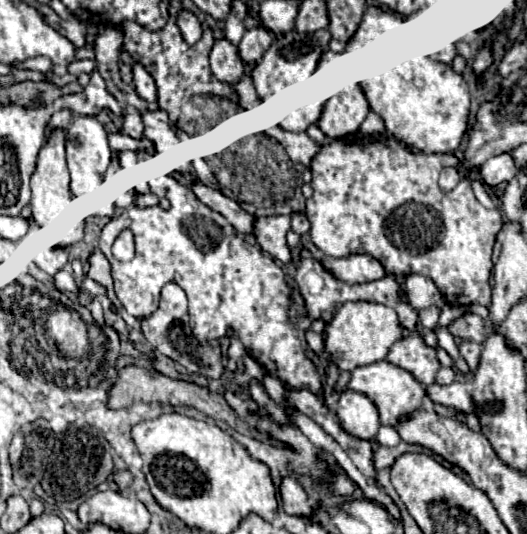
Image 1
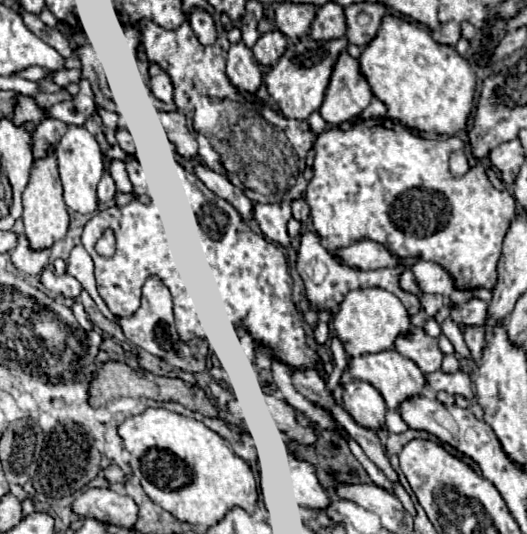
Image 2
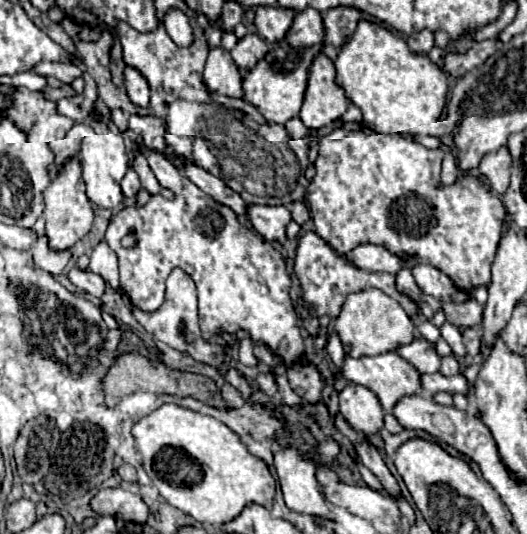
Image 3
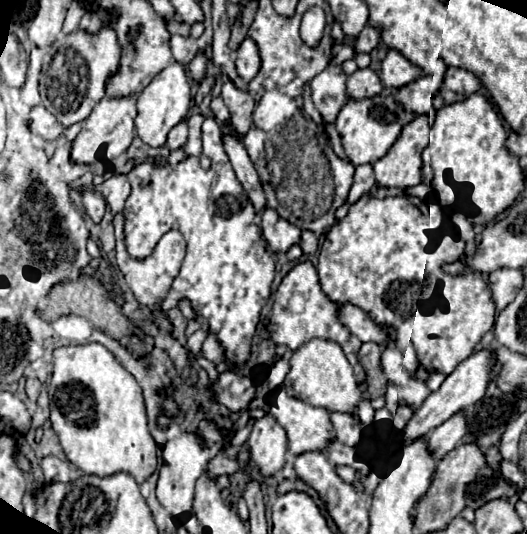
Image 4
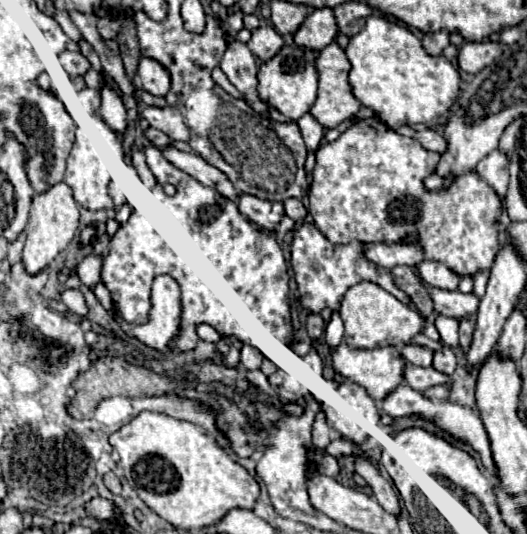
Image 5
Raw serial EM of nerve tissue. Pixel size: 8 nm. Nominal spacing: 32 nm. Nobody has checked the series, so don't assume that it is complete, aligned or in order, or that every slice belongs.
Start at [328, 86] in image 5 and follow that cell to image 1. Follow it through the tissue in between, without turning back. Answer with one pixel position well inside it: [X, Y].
[346, 110]

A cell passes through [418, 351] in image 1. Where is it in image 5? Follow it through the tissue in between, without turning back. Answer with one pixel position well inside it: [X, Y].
[419, 356]

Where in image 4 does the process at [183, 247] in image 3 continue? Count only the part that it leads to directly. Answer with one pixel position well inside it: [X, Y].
[228, 272]

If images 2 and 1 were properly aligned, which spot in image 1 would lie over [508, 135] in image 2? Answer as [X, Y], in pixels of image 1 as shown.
[498, 154]

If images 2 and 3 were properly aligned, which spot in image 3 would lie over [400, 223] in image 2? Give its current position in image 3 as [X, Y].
[397, 226]

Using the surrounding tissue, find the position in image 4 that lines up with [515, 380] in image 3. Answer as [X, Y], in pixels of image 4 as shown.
[421, 475]

